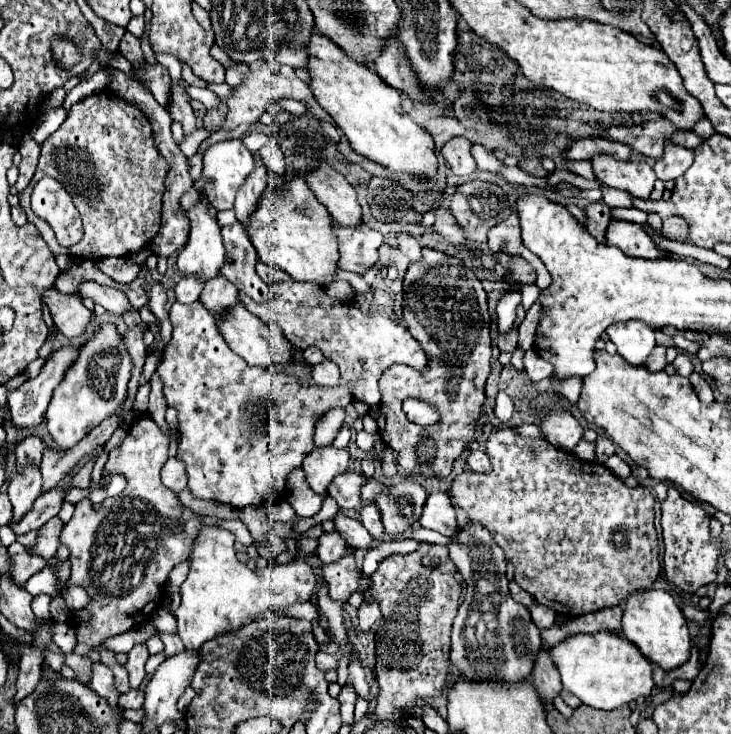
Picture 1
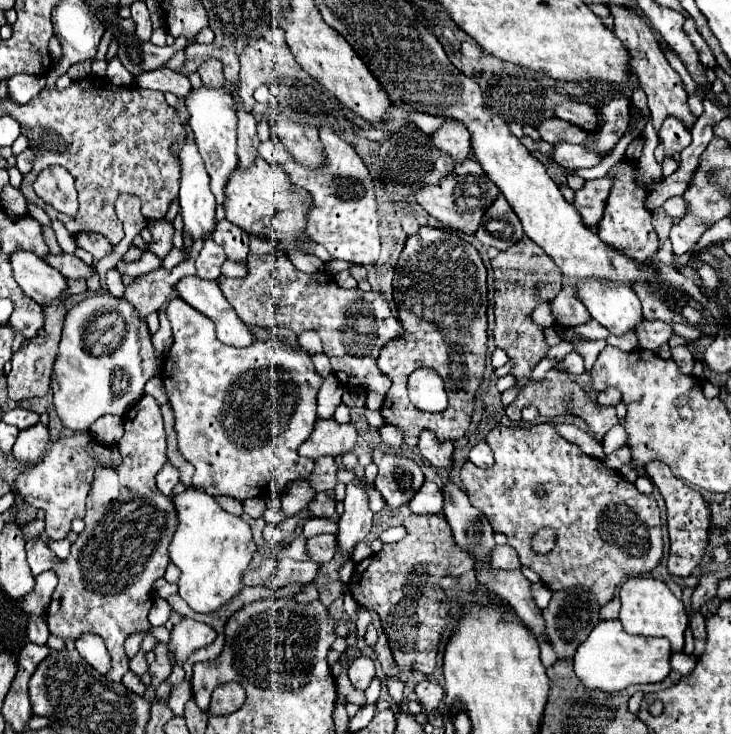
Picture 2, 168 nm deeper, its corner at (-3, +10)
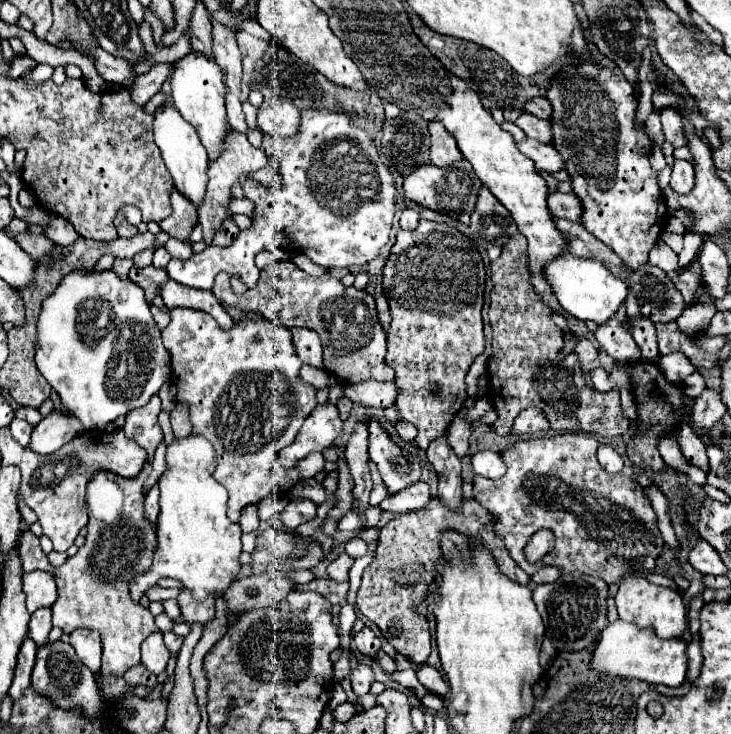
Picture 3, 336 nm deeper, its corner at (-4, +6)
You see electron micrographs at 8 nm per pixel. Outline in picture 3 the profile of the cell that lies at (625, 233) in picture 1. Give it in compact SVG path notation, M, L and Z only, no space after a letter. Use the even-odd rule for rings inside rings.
M595 64L565 66L553 80L547 92L547 100L553 104L553 146L567 160L567 172L571 174L573 192L583 204L581 224L601 242L605 242L629 268L639 268L647 262L649 250L657 244L659 234L667 222L667 204L657 186L657 172L649 164L651 140L643 128L635 128L637 98L633 96L631 82L615 70L597 70Z

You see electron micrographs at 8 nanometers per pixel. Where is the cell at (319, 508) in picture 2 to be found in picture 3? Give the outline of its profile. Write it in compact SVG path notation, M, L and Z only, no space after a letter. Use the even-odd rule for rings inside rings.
M293 500L281 514L279 520L289 528L295 530L299 524L305 524L309 520L317 518L317 504L313 504L311 500Z

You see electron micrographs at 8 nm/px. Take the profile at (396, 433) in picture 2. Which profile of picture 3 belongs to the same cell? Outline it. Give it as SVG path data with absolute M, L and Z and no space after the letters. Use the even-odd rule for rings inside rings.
M399 420L397 424L395 424L395 428L397 428L397 432L399 432L399 436L401 436L401 440L403 442L413 442L415 440L415 436L417 436L417 428L413 426L413 424L409 424L409 422L403 422L403 420Z

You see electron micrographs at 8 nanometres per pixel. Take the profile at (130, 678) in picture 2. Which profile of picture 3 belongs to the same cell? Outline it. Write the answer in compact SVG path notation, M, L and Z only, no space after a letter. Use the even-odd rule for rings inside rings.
M137 664L135 668L127 670L127 672L125 672L125 680L127 680L127 684L129 684L131 688L137 688L137 686L143 686L143 688L155 688L155 686L157 686L155 674L147 672L147 670L143 668L143 664Z

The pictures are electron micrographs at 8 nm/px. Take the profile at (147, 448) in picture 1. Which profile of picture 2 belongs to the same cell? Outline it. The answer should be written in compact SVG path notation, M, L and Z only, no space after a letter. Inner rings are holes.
M144 396L138 404L134 404L134 406L130 408L130 412L126 412L126 416L124 416L124 426L126 426L126 432L124 432L124 436L120 438L120 442L116 444L116 446L120 448L120 454L122 454L122 464L120 464L118 468L96 468L96 472L94 472L94 482L92 482L92 490L90 490L90 494L88 494L88 504L96 504L96 506L90 506L90 508L86 510L86 518L84 518L86 530L84 530L84 532L78 536L78 540L72 544L72 552L70 552L70 556L84 556L86 552L94 552L94 550L96 550L96 570L54 570L56 576L58 576L58 588L54 590L54 594L52 594L52 604L50 604L48 610L46 610L46 620L48 620L48 628L50 628L52 634L56 634L56 636L60 636L60 638L74 638L74 640L76 640L80 634L90 632L90 634L98 634L98 636L104 640L104 644L106 644L106 648L108 648L108 654L110 654L110 658L112 658L112 662L110 662L110 672L106 674L106 678L108 678L108 680L114 680L114 682L120 682L122 676L130 670L130 666L128 666L130 658L126 656L126 650L124 650L126 638L128 638L130 634L146 632L146 630L152 628L150 622L148 622L148 610L150 610L150 606L152 606L152 584L154 584L158 578L162 578L164 572L166 572L166 566L168 566L168 562L170 562L170 560L168 560L168 544L170 544L170 540L172 540L172 536L174 536L174 528L176 528L176 524L178 524L178 518L176 518L176 510L174 510L172 500L166 498L166 496L162 496L162 494L158 492L158 488L156 488L156 482L154 482L156 474L162 470L162 466L164 466L166 460L168 460L168 458L166 458L166 434L164 434L164 424L162 424L162 414L160 414L158 402L156 402L152 396Z

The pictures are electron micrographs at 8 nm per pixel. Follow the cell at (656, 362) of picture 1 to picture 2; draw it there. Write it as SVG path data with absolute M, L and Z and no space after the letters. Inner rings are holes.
M642 320L642 324L634 332L638 336L640 348L652 350L652 352L656 352L662 344L666 344L670 340L670 336L674 334L672 326L662 322L662 320L654 320L654 322Z

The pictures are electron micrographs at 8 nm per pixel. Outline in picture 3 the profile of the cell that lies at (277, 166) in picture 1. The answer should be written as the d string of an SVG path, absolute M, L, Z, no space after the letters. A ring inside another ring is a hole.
M301 110L301 128L295 138L276 139L263 135L262 150L267 156L275 156L281 164L281 189L266 189L258 185L258 181L246 179L242 183L245 197L255 202L255 216L249 230L241 230L235 244L231 248L209 246L203 252L191 256L191 260L171 260L167 264L167 272L171 280L189 286L211 290L215 284L215 276L219 272L239 272L247 286L253 288L259 278L259 268L255 266L255 256L267 248L283 248L289 252L303 252L315 264L321 266L363 266L379 256L381 248L389 240L393 216L395 216L395 182L385 164L379 158L379 152L373 140L359 128L349 124L349 118L341 112L327 110Z

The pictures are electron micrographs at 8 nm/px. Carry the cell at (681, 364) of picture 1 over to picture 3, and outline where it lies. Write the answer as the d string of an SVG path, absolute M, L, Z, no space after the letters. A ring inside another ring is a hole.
M671 352L667 356L661 356L657 364L659 368L663 368L663 374L667 374L669 382L683 382L695 370L691 360L683 352Z

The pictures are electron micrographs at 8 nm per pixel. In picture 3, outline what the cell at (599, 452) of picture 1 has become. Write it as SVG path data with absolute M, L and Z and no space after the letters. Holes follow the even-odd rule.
M515 234L501 250L501 256L491 262L491 280L493 280L493 292L491 292L491 308L489 308L489 320L493 328L493 354L489 358L487 374L491 376L491 382L487 386L487 396L493 400L495 410L499 414L493 428L497 434L505 436L511 434L515 416L529 408L541 408L545 412L545 418L549 420L553 430L577 430L595 434L601 438L615 438L627 432L629 420L621 412L619 404L619 392L597 392L587 386L583 368L575 354L569 354L563 358L559 352L563 348L563 334L561 328L557 328L551 322L551 308L541 300L541 296L535 292L531 284L531 272L529 272L529 256L527 256L527 238L523 234Z

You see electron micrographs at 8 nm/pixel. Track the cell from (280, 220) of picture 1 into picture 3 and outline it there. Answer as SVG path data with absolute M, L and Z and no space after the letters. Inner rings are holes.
M231 132L231 136L227 136L227 152L223 152L223 156L219 156L219 160L209 162L209 170L207 170L207 174L209 174L207 196L205 196L205 202L201 204L201 208L199 208L199 212L197 212L197 214L199 214L199 222L201 222L201 226L203 226L203 240L205 240L207 244L211 244L213 234L217 232L217 228L219 228L225 220L233 218L233 214L231 214L231 210L229 210L229 204L231 204L231 200L233 200L233 196L231 196L233 184L249 178L249 174L253 174L253 172L257 172L257 170L261 170L261 168L265 168L265 166L267 166L267 156L265 156L265 152L263 152L261 148L251 146L249 140L247 140L247 136L243 136L243 134L239 134L239 132Z

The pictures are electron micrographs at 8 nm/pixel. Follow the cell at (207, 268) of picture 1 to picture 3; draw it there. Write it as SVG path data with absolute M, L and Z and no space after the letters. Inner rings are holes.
M165 104L155 114L153 130L155 130L155 144L159 146L161 156L165 160L165 166L175 180L175 188L179 192L183 192L183 196L187 200L191 200L195 208L199 208L203 204L205 190L207 190L209 158L207 158L205 148L199 142L199 136L195 132L195 128L191 128L191 124L187 124L187 120L183 120L183 116L179 116L179 112L173 106Z

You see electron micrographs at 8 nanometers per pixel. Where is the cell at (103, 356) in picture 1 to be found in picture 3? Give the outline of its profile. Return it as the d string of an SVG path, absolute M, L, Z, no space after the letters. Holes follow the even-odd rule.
M113 270L107 272L71 272L59 290L43 302L39 316L39 342L35 362L39 372L59 394L63 408L79 418L85 430L103 430L109 422L147 404L157 390L169 380L169 352L163 348L143 290L131 280L121 280Z

